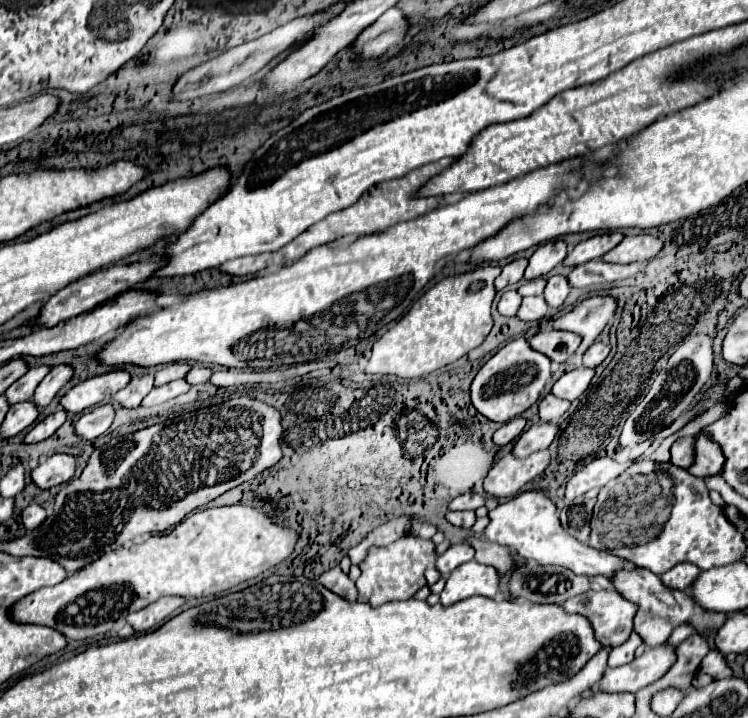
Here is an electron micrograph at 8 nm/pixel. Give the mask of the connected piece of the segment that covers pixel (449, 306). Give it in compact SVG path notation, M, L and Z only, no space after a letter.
M485 265L435 283L413 301L409 311L395 325L391 325L387 333L375 341L367 371L379 375L397 375L403 379L419 379L479 347L493 327L493 281L499 273L501 267Z

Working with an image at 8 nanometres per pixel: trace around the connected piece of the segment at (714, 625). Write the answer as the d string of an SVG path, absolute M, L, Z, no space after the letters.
M637 569L637 571L629 571L629 575L617 575L617 579L613 581L615 589L631 603L637 605L637 615L633 619L635 623L635 631L643 637L643 643L655 647L661 645L675 627L683 625L683 623L691 623L697 633L707 633L713 629L719 629L725 623L725 613L717 613L711 609L703 609L691 593L687 591L679 591L679 589L669 589L663 585L663 581L647 571L647 569Z

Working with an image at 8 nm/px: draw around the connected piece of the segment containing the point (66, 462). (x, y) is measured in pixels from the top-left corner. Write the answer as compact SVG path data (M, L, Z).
M55 453L47 457L37 469L31 471L31 481L39 489L49 489L61 483L67 483L75 473L75 459L65 453Z

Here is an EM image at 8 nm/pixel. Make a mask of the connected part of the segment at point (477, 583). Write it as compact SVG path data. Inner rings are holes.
M467 561L465 565L459 565L457 571L451 571L445 589L441 591L441 603L451 605L473 595L495 597L499 579L501 577L493 567L481 565L477 561Z

